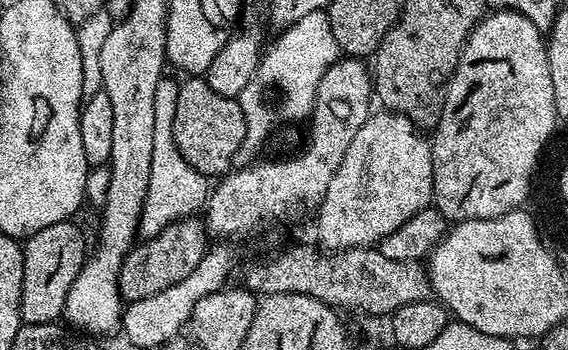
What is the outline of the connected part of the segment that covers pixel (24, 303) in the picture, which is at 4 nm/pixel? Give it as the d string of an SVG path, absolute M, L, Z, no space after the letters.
M74 221L49 224L41 232L31 235L22 243L23 287L19 297L19 312L24 323L54 322L65 308L65 296L73 288L73 280L81 272L83 263L89 257L89 242L83 239Z

